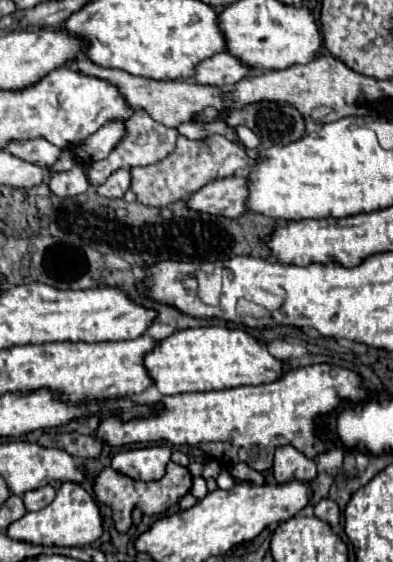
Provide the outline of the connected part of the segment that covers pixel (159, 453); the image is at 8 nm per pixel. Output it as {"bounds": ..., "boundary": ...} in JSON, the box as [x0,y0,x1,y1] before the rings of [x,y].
{"bounds":[112,445,170,481],"boundary":[[[156,445],[156,447],[120,451],[112,459],[112,467],[118,473],[124,473],[132,479],[158,481],[158,477],[162,477],[162,473],[166,471],[168,461],[170,461],[170,447]]]}

